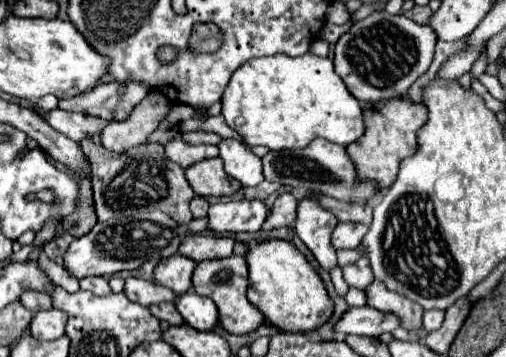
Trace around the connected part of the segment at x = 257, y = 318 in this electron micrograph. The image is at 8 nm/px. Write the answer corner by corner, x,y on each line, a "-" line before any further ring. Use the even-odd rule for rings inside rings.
228,256
222,260
204,260
196,266
194,276
192,276
194,292
200,296
214,298
216,294
216,306
220,312
220,324
232,332
232,334
248,334
248,332
238,332
238,330
256,330
260,324
264,324
262,312
252,306
246,298
248,290
248,264
240,256
-
216,274
216,276
214,276

